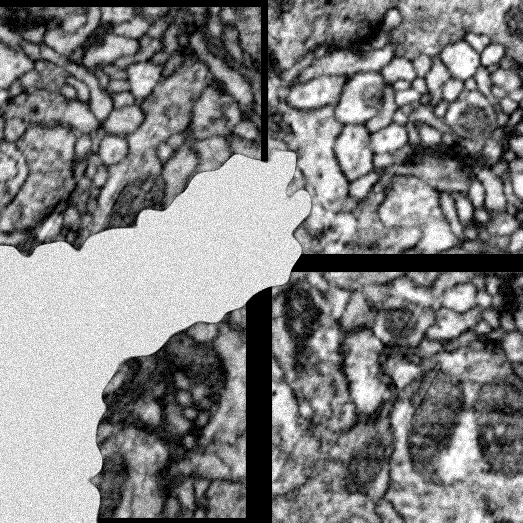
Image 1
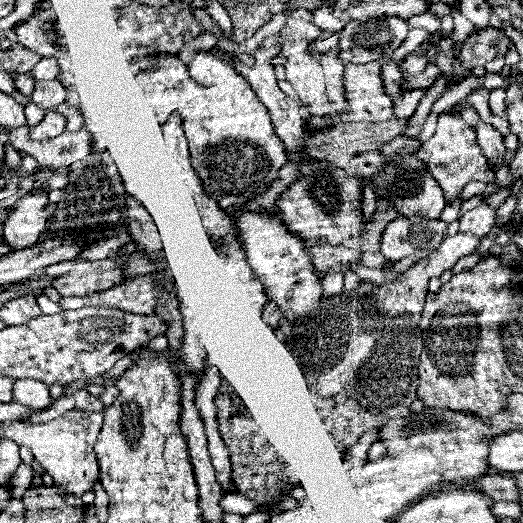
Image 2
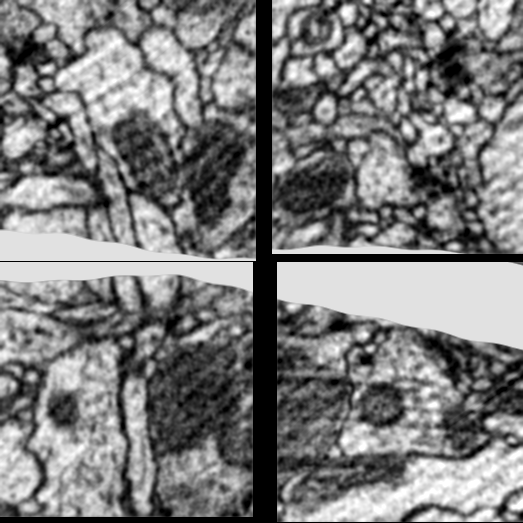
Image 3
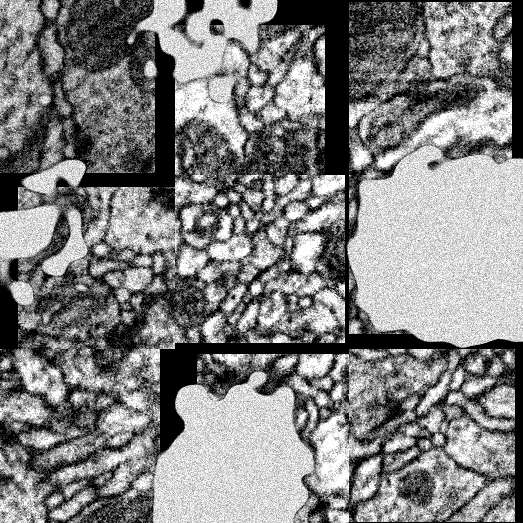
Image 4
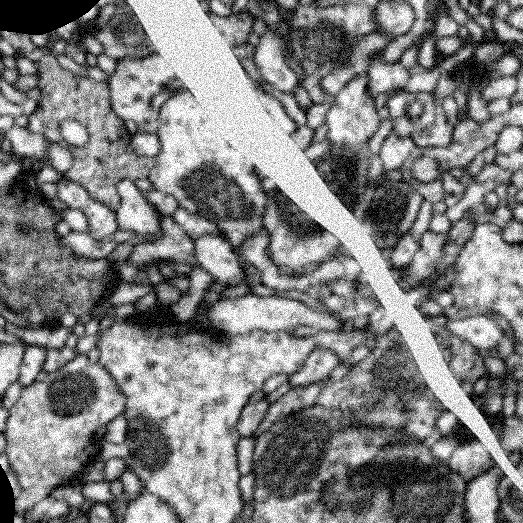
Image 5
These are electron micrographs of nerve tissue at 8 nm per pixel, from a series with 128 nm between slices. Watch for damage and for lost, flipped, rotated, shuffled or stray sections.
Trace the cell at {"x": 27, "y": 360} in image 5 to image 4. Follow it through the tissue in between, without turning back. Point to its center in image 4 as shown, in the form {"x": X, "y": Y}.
{"x": 367, "y": 479}

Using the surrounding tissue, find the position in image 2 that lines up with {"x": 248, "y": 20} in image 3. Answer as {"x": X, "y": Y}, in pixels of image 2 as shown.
{"x": 283, "y": 26}

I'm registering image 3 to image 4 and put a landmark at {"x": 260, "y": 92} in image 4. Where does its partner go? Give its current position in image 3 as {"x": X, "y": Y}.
{"x": 195, "y": 66}

